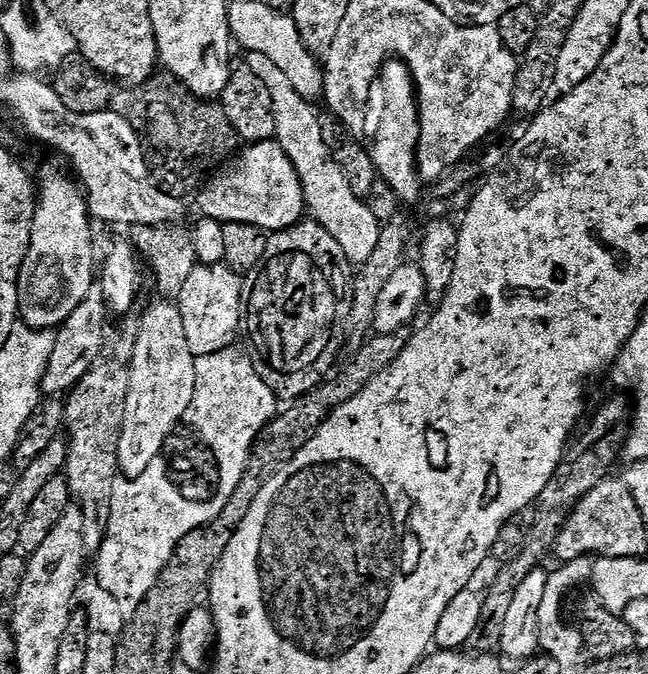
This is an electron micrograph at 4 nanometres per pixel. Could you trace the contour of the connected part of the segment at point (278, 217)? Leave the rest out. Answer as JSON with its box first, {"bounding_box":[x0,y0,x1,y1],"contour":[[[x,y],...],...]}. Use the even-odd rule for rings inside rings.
{"bounding_box":[196,138,306,234],"contour":[[[260,138],[253,144],[256,145],[243,154],[238,168],[230,169],[220,178],[211,179],[199,189],[200,197],[196,200],[200,207],[199,215],[222,225],[246,222],[250,226],[263,228],[269,234],[280,232],[283,228],[293,228],[306,212],[298,174],[286,150],[275,139]]]}

